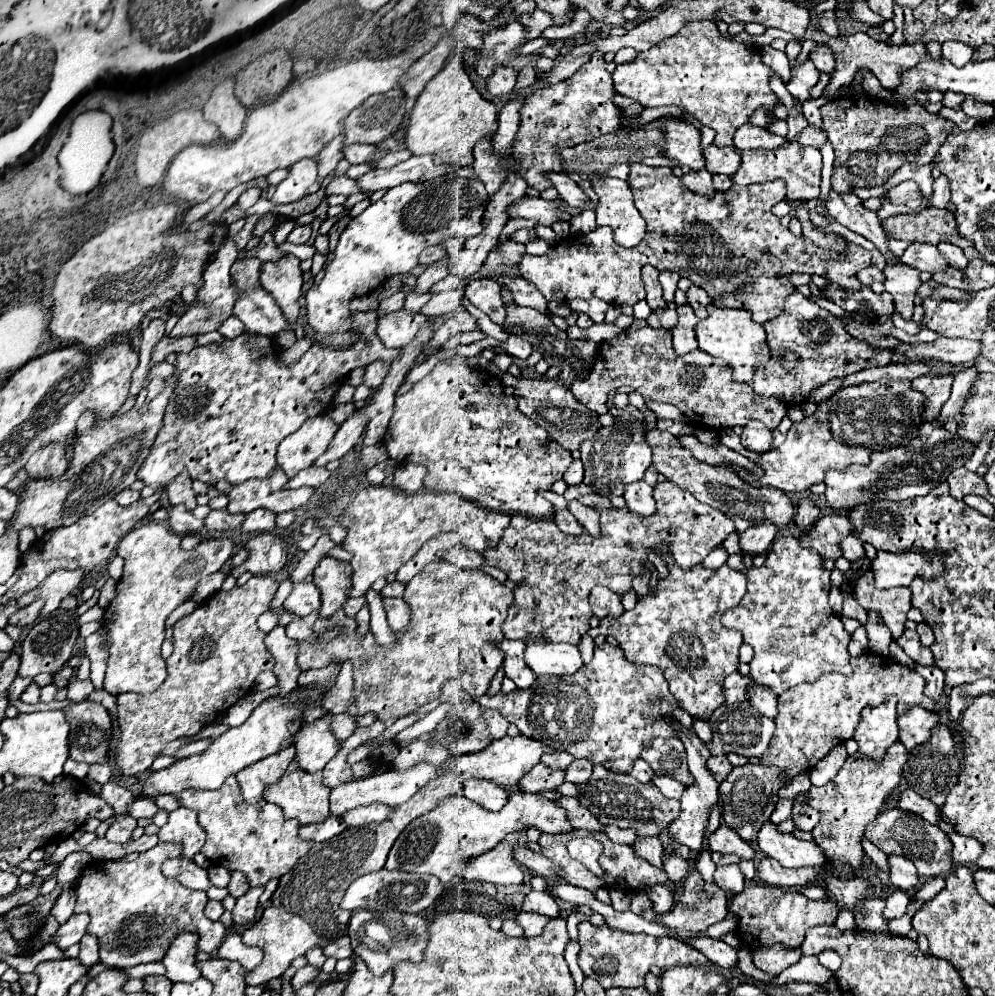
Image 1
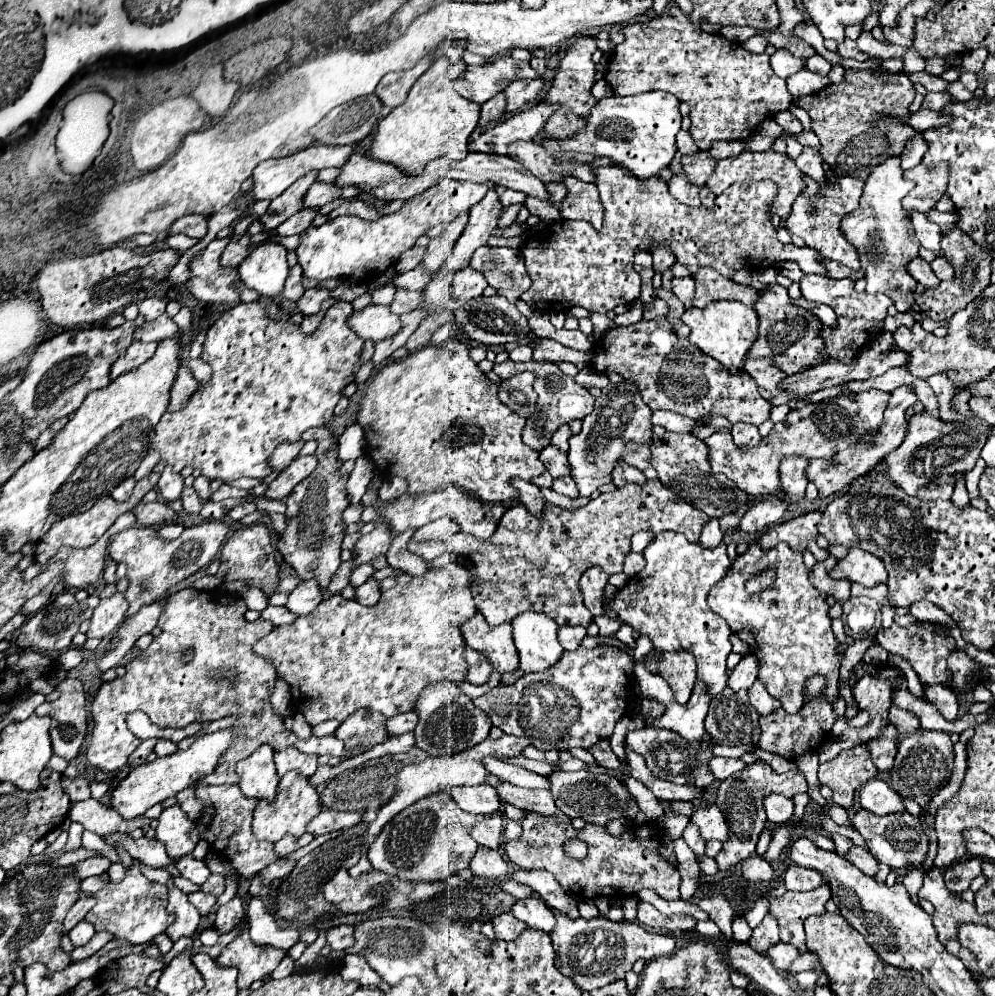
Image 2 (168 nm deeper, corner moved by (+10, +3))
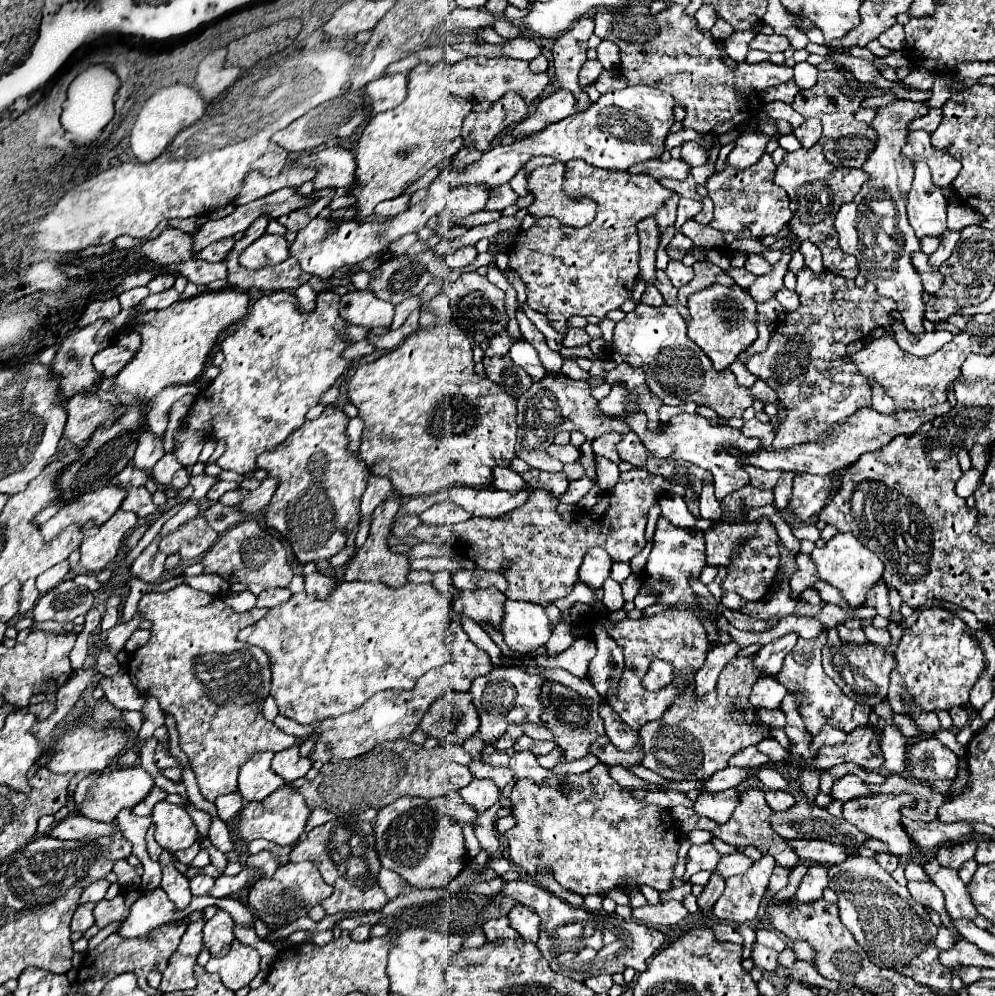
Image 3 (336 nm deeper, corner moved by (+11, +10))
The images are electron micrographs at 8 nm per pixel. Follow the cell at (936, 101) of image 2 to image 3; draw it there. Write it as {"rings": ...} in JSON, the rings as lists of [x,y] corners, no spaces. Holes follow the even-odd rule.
{"rings":[[[898,100],[876,110],[876,118],[870,122],[870,128],[874,128],[878,142],[862,166],[862,170],[870,174],[870,180],[864,184],[860,194],[850,204],[844,204],[840,208],[834,222],[840,236],[840,248],[846,254],[856,256],[860,272],[876,284],[880,296],[892,298],[898,304],[902,322],[914,338],[920,338],[926,332],[922,326],[926,318],[926,308],[922,302],[924,290],[920,284],[920,276],[916,276],[910,262],[910,254],[920,250],[920,242],[914,236],[912,226],[908,224],[902,198],[902,192],[908,190],[912,184],[912,166],[904,164],[902,146],[906,140],[908,124],[924,114],[928,114],[926,104],[908,100]],[[882,210],[888,210],[890,216],[880,214]]]}

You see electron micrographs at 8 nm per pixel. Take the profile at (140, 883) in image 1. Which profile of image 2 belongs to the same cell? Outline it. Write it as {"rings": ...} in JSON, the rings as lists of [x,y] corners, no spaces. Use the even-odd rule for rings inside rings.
{"rings":[[[133,859],[131,867],[125,869],[123,881],[109,881],[99,893],[93,893],[93,897],[97,903],[87,913],[85,921],[91,919],[89,923],[95,931],[109,931],[117,941],[129,941],[133,945],[149,943],[175,921],[175,915],[167,913],[167,887],[149,881],[141,873],[141,863],[137,859]]]}

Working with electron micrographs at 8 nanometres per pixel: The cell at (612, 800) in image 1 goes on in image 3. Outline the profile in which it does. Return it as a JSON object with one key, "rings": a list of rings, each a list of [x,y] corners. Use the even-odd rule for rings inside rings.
{"rings":[[[516,752],[510,768],[512,768],[516,778],[532,778],[534,782],[544,782],[548,776],[556,776],[550,770],[542,768],[538,764],[536,756],[530,754],[530,752]]]}

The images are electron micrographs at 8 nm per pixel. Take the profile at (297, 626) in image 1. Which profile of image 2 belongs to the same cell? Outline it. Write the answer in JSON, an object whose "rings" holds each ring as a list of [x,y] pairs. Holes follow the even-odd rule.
{"rings":[[[269,605],[263,613],[261,613],[261,617],[263,619],[267,619],[267,621],[271,621],[273,625],[289,625],[289,623],[293,623],[295,619],[297,619],[297,615],[293,615],[291,611],[287,611],[285,607],[273,607],[273,605]]]}

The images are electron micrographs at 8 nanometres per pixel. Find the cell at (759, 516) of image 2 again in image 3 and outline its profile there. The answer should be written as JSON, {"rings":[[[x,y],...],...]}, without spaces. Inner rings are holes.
{"rings":[[[782,472],[778,484],[774,486],[774,498],[776,498],[774,504],[776,504],[780,510],[784,510],[784,508],[788,506],[788,500],[790,500],[790,496],[792,496],[792,480],[794,480],[796,476],[798,476],[796,472]]]}

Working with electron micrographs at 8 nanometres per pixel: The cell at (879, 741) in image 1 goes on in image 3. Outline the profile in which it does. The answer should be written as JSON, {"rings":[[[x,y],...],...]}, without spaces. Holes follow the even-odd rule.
{"rings":[[[888,622],[888,632],[890,632],[890,646],[884,648],[884,646],[878,646],[878,644],[872,644],[872,642],[866,642],[866,644],[860,644],[860,646],[850,646],[846,642],[840,640],[836,628],[830,628],[828,630],[828,642],[826,642],[826,648],[822,650],[822,666],[824,666],[824,672],[828,672],[828,676],[840,686],[840,688],[848,688],[850,694],[862,694],[864,700],[868,704],[878,704],[880,700],[886,700],[886,694],[888,694],[888,682],[890,682],[890,672],[894,670],[896,662],[894,662],[894,650],[904,634],[906,626],[902,622]]]}

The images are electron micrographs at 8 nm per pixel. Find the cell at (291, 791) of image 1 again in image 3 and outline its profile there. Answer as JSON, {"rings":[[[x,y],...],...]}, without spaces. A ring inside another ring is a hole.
{"rings":[[[284,784],[270,798],[262,800],[262,802],[250,802],[248,806],[242,808],[240,818],[238,818],[236,836],[244,844],[248,844],[252,840],[258,840],[258,838],[264,838],[264,840],[270,840],[278,846],[288,846],[288,844],[298,842],[300,834],[304,832],[308,814],[310,814],[310,808],[304,804],[304,798],[298,794],[298,790]]]}

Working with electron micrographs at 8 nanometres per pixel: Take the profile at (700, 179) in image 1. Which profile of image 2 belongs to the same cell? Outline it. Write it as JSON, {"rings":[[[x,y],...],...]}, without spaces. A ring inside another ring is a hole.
{"rings":[[[673,175],[673,179],[669,181],[669,191],[685,205],[701,205],[699,201],[699,187],[693,185],[687,175]]]}

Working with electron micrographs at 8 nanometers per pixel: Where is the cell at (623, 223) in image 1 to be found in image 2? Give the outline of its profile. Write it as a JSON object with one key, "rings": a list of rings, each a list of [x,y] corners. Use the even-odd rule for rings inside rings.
{"rings":[[[575,177],[565,179],[567,197],[561,207],[563,219],[583,219],[589,221],[595,229],[603,225],[603,207],[595,183],[583,183]]]}

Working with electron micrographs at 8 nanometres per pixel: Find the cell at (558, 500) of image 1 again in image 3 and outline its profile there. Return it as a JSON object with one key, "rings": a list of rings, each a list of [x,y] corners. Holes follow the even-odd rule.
{"rings":[[[496,466],[492,470],[492,476],[494,476],[494,482],[492,482],[494,490],[516,492],[516,490],[520,490],[520,486],[524,486],[524,480],[516,472],[506,468],[506,466]]]}

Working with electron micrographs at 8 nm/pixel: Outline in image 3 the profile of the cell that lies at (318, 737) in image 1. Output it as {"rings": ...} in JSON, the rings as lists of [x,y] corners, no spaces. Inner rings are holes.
{"rings":[[[298,746],[280,750],[272,758],[272,772],[282,776],[286,782],[292,782],[296,778],[306,776],[306,772],[312,768],[312,760],[298,754]]]}

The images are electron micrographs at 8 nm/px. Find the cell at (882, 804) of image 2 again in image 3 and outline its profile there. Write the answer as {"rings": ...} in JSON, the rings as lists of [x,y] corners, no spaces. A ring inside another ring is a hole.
{"rings":[[[846,774],[846,776],[838,778],[830,790],[830,796],[840,800],[840,802],[848,802],[852,798],[868,796],[868,794],[870,794],[870,790],[866,788],[866,784],[854,774]]]}

